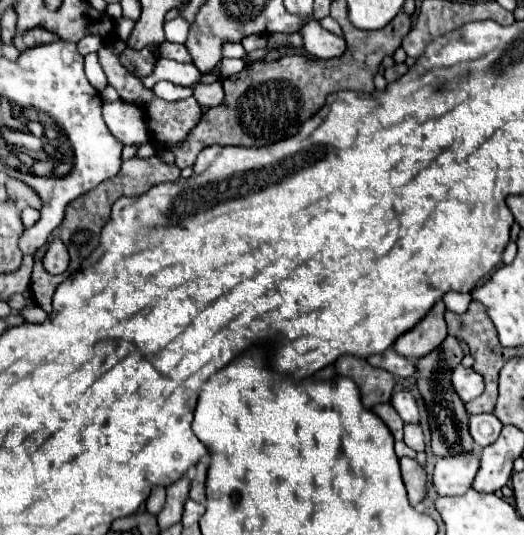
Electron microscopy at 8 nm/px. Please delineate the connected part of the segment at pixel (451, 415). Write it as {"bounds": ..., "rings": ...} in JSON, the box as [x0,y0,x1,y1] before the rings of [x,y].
{"bounds":[415,336,475,458],"rings":[[[447,336],[439,348],[415,362],[417,366],[417,388],[425,400],[431,428],[431,450],[437,458],[447,458],[449,454],[461,454],[461,450],[475,450],[475,442],[469,434],[469,414],[459,394],[451,384],[451,370],[461,362],[463,350],[455,336]]]}

